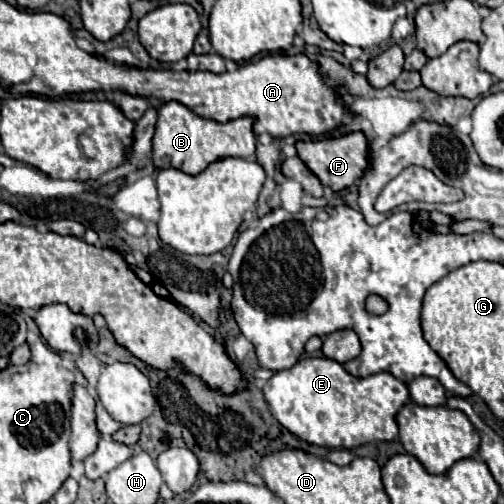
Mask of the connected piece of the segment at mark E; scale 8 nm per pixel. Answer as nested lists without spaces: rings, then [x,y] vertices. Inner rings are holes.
[[[300,359],[294,367],[276,371],[264,385],[264,397],[272,415],[300,439],[330,447],[354,449],[376,441],[394,441],[398,437],[396,413],[412,399],[406,383],[390,373],[374,373],[364,379],[344,371],[332,359]]]

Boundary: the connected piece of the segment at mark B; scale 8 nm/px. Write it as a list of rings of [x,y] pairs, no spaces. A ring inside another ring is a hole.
[[[178,101],[164,103],[158,111],[156,135],[152,139],[154,147],[154,165],[158,169],[176,167],[188,175],[198,175],[212,161],[224,157],[242,157],[248,161],[256,159],[256,133],[254,133],[254,117],[238,117],[226,123],[218,123],[214,119],[206,119],[196,115],[192,109]]]

